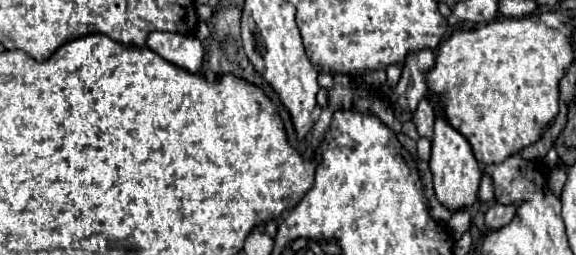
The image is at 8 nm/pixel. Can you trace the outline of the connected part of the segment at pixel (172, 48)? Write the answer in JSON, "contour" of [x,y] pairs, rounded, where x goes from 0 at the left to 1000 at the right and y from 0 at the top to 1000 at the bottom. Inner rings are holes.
{"contour":[[[269,122],[255,153],[255,184],[280,216],[286,239],[328,278],[345,286],[352,247],[352,176],[335,137],[311,137],[311,129],[280,129]]]}

